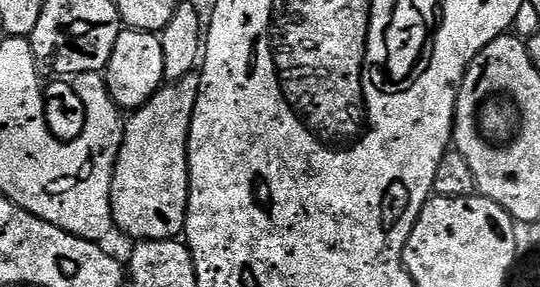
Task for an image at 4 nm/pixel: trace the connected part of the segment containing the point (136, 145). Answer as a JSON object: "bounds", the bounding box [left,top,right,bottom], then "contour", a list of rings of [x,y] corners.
{"bounds":[113,69,201,241],"contour":[[[197,69],[183,79],[162,84],[157,94],[125,121],[125,137],[113,169],[113,224],[132,239],[154,241],[184,234],[189,202],[189,128],[200,86],[201,73]]]}

